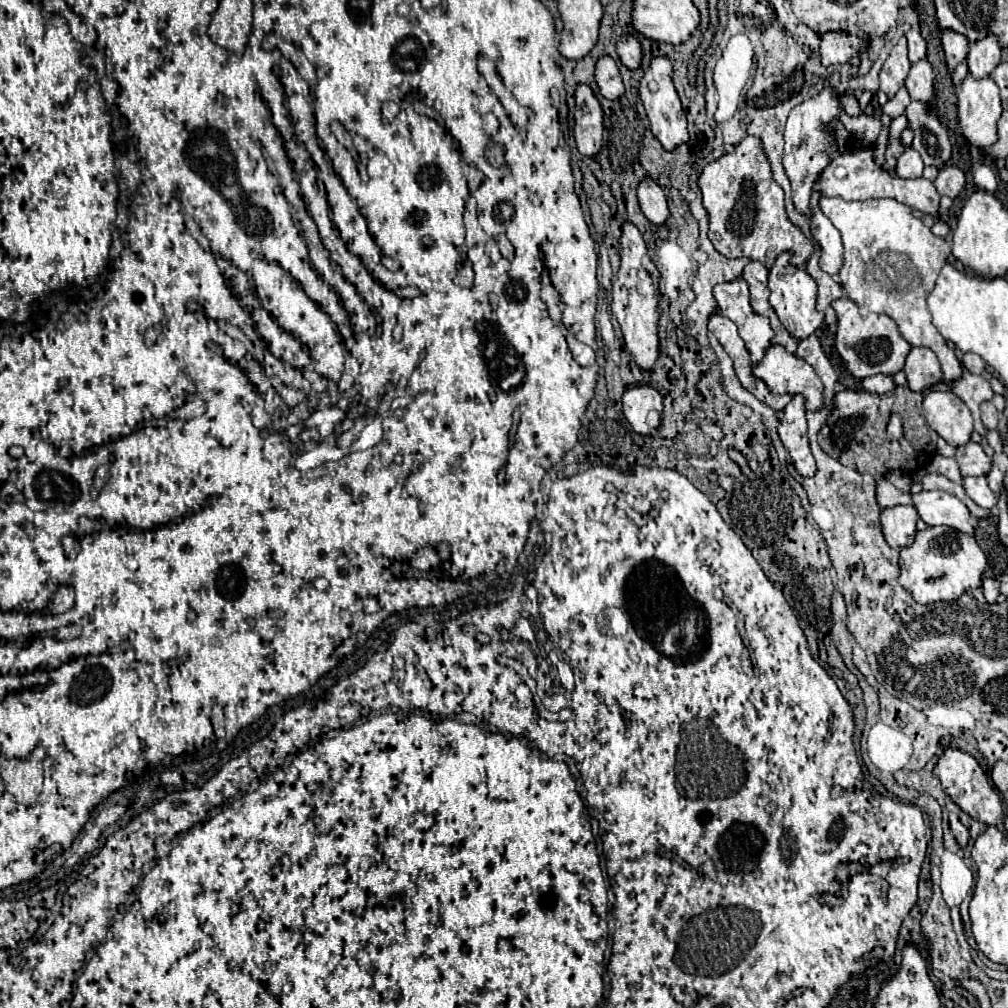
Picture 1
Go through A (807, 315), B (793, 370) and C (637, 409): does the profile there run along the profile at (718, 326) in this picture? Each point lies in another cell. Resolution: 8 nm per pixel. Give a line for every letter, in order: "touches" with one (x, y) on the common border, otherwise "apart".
A: apart
B: touches (765, 384)
C: apart

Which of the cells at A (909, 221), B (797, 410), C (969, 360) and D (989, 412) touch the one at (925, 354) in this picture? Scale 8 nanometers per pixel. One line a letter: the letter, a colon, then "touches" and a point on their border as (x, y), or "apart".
A: touches (935, 356)
B: apart
C: apart
D: apart

